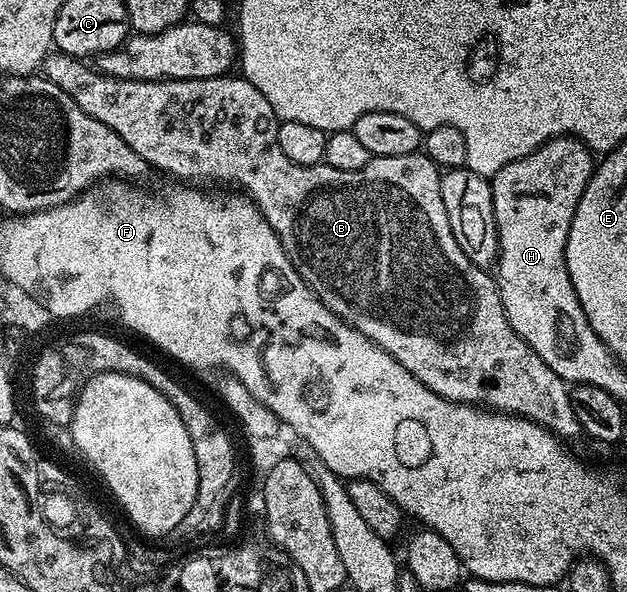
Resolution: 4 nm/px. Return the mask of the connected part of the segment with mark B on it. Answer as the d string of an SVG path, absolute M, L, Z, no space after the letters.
M52 52L48 54L41 67L42 77L47 78L53 84L61 88L82 108L93 116L93 120L101 120L105 128L117 132L141 160L145 160L148 167L164 170L167 174L172 174L175 180L183 184L207 184L203 182L224 182L224 187L238 188L246 194L257 209L263 213L265 220L277 232L281 244L286 248L287 254L291 257L291 263L295 270L303 277L307 287L312 290L329 308L329 312L341 319L345 324L349 324L357 332L369 336L373 344L385 348L401 368L413 372L425 388L437 392L447 402L465 402L468 404L478 404L484 408L490 408L500 414L513 414L516 418L527 418L531 422L541 424L550 434L556 434L561 440L567 438L580 437L583 434L581 424L577 416L573 413L573 404L571 403L571 391L568 383L564 382L517 332L513 332L513 324L505 316L505 308L501 304L498 285L490 273L484 267L473 264L465 252L457 244L453 236L453 228L449 228L449 216L445 212L445 200L441 200L441 170L436 166L432 158L427 157L426 153L416 152L406 154L405 156L385 156L384 158L372 157L370 162L365 164L365 168L357 168L357 172L341 172L337 168L320 164L318 166L302 166L293 164L281 152L281 144L277 144L277 132L279 131L280 118L273 112L273 107L269 105L269 100L249 84L249 80L242 76L224 76L213 79L119 79L112 75L103 74L96 69L94 65L88 64L84 59L74 58L68 54Z

